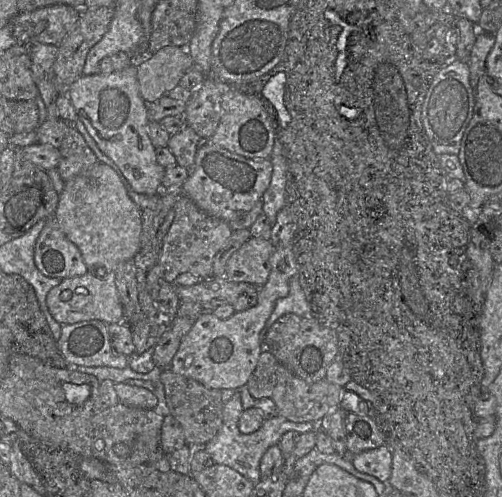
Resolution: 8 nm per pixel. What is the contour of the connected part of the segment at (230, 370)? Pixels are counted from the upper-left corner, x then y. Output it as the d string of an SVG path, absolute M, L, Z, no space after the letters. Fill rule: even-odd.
M292 246L275 249L270 257L270 265L269 278L266 284L259 287L258 302L254 307L235 312L228 319L219 319L213 313L205 313L195 321L172 360L172 372L214 390L236 390L248 383L262 353L260 332L277 300L288 295L290 278L298 273Z

